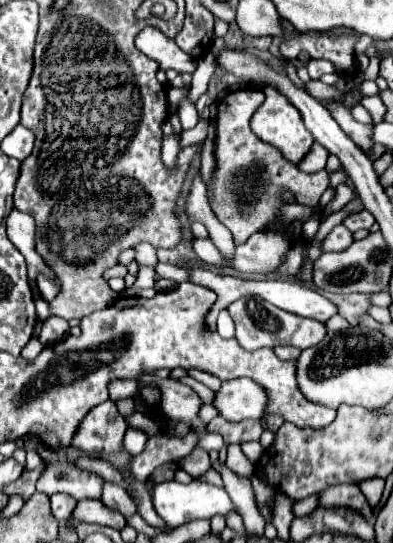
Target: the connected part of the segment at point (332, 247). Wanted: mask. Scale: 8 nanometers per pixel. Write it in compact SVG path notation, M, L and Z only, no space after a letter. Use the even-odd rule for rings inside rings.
M339 224L335 226L329 236L323 240L323 252L341 252L353 242L353 232L347 230L347 226Z

